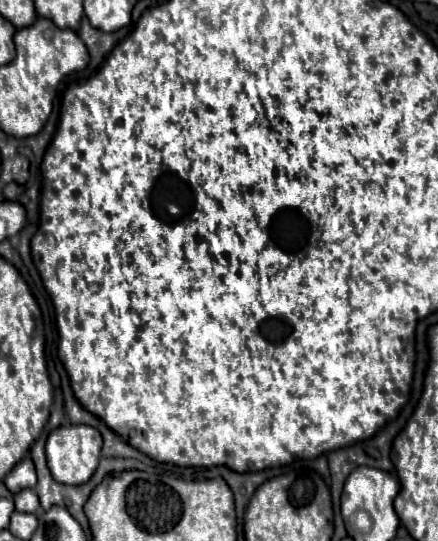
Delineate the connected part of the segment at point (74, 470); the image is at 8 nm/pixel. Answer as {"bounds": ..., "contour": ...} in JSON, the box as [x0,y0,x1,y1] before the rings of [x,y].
{"bounds":[46,425,102,485],"contour":[[[64,425],[64,427],[58,427],[48,435],[48,441],[46,441],[48,469],[50,469],[52,477],[58,483],[66,483],[66,485],[86,483],[98,467],[100,449],[102,449],[102,435],[100,435],[98,429],[94,429],[90,425]]]}

